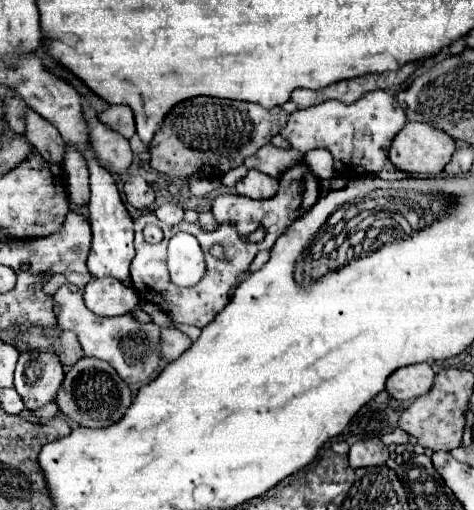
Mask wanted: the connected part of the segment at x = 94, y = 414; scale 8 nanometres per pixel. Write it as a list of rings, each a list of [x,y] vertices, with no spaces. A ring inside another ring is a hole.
[[[81,358],[67,374],[59,390],[57,404],[59,410],[75,424],[87,428],[105,428],[125,416],[125,410],[131,406],[133,394],[131,388],[119,378],[109,362],[99,358]]]

